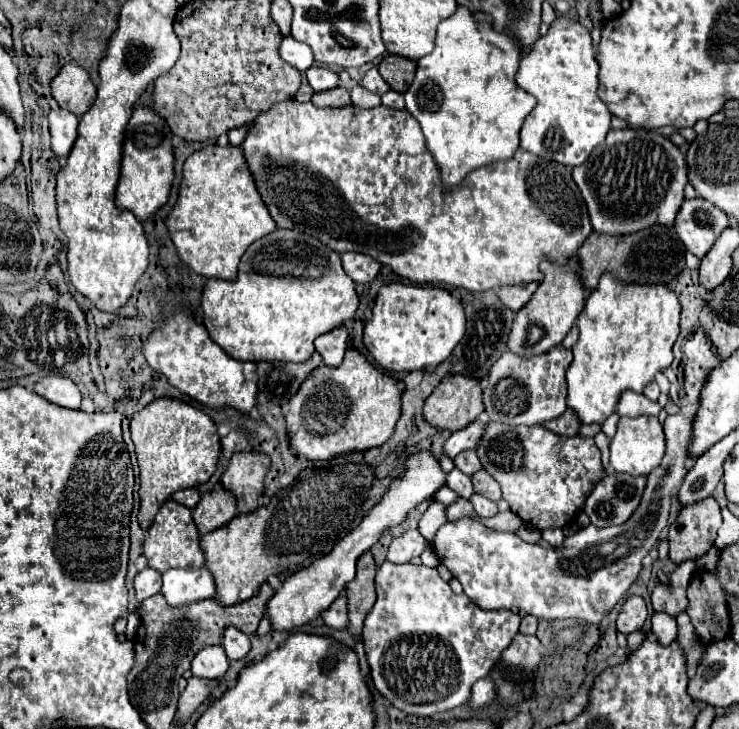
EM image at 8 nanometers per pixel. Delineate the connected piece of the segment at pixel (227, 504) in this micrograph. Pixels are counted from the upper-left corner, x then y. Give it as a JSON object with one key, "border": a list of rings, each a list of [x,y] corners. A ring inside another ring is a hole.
{"border":[[[226,490],[204,494],[196,504],[196,508],[192,510],[192,520],[200,534],[208,534],[228,524],[234,516],[236,516],[236,504]]]}

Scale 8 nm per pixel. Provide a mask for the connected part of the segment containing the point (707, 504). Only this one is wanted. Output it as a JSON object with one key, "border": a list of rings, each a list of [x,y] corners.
{"border":[[[714,498],[684,506],[670,526],[670,560],[682,564],[682,560],[698,560],[704,556],[714,546],[720,524],[720,506]]]}

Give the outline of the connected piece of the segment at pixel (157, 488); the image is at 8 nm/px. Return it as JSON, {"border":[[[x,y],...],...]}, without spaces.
{"border":[[[158,398],[136,412],[130,422],[130,432],[140,466],[138,522],[142,530],[148,530],[160,506],[172,498],[174,492],[204,484],[216,472],[220,436],[214,422],[202,410],[174,398]]]}

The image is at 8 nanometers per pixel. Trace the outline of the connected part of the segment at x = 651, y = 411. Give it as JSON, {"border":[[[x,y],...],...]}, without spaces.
{"border":[[[624,392],[620,396],[620,402],[618,402],[618,408],[616,412],[620,416],[658,416],[662,410],[662,406],[658,402],[652,402],[648,400],[644,394],[636,394],[636,392]]]}

